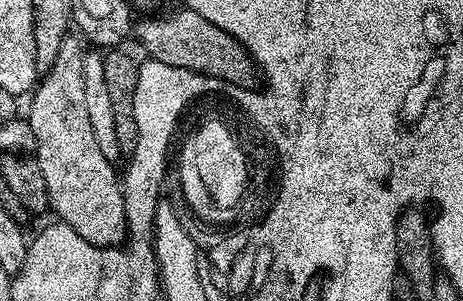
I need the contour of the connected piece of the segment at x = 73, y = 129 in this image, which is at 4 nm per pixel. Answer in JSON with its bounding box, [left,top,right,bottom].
[26,35,128,248]

